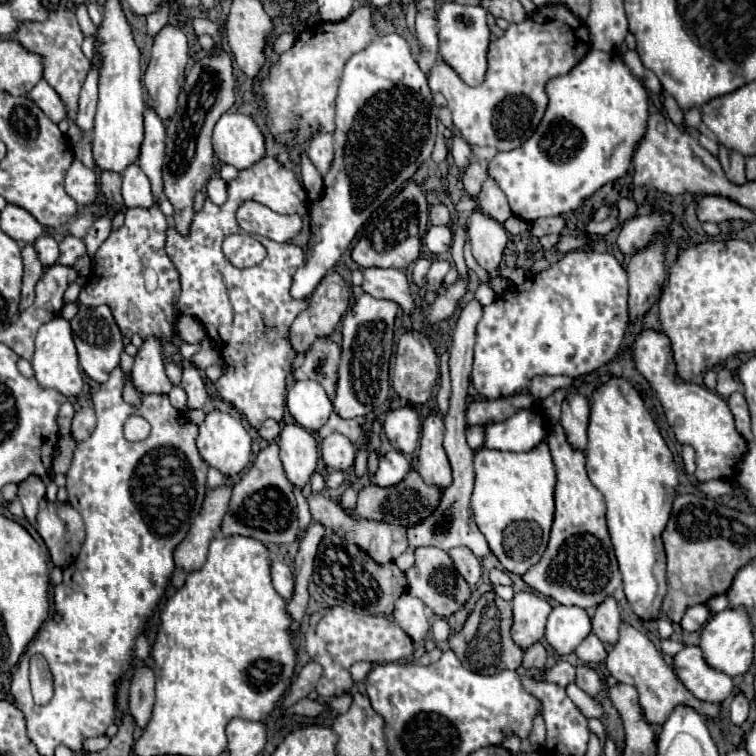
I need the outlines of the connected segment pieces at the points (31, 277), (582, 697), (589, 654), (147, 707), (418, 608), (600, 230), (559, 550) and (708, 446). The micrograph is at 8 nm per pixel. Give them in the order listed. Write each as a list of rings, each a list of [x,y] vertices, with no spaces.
[[[26,244],[22,248],[22,258],[24,258],[24,280],[22,280],[22,302],[20,310],[28,308],[34,302],[34,286],[42,276],[42,264],[38,260],[38,254],[32,244]]]
[[[568,684],[566,686],[566,692],[568,692],[568,696],[574,700],[574,704],[578,704],[578,708],[582,708],[582,712],[584,712],[584,716],[586,718],[600,718],[600,714],[602,714],[602,706],[594,700],[594,698],[590,698],[590,696],[586,696],[586,692],[582,692],[576,684]]]
[[[588,634],[576,648],[576,656],[586,664],[600,664],[606,660],[606,648],[594,634]]]
[[[146,664],[134,668],[134,676],[130,682],[130,714],[134,716],[140,728],[150,720],[150,712],[154,706],[154,672]]]
[[[410,594],[398,598],[398,604],[394,608],[394,622],[414,640],[416,646],[424,642],[430,630],[428,620],[424,616],[424,604]]]
[[[614,210],[614,214],[610,214],[604,222],[594,222],[594,220],[586,222],[584,234],[586,234],[586,236],[604,236],[604,234],[608,234],[612,228],[616,228],[616,226],[618,226],[618,220],[616,220],[616,210]]]
[[[560,424],[550,430],[548,446],[558,478],[554,490],[554,524],[546,552],[542,554],[538,564],[534,564],[526,574],[522,574],[522,580],[532,590],[556,600],[558,604],[578,606],[584,610],[594,608],[604,602],[606,596],[612,596],[618,586],[622,586],[622,574],[606,530],[606,506],[602,494],[592,486],[586,474],[584,454],[570,448]]]
[[[644,330],[638,334],[634,342],[634,364],[636,370],[652,384],[656,390],[666,420],[672,426],[676,440],[680,444],[690,444],[696,452],[696,480],[730,480],[734,476],[736,460],[746,452],[746,440],[736,432],[732,412],[722,396],[708,390],[706,386],[698,386],[692,382],[680,382],[674,372],[674,360],[672,360],[672,346],[670,338],[664,332],[658,330]]]

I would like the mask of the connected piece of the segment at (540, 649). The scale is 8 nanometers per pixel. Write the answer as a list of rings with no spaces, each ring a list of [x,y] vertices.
[[[540,642],[530,646],[524,652],[524,660],[522,660],[524,668],[538,668],[538,670],[542,670],[544,664],[546,664],[546,650],[544,650],[544,646]]]

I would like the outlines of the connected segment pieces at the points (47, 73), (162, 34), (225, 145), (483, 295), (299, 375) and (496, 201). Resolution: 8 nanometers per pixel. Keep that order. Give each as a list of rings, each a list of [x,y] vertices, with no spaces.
[[[58,6],[50,8],[50,16],[44,22],[26,22],[14,36],[28,52],[42,56],[44,66],[44,80],[58,92],[62,102],[66,104],[66,118],[70,122],[76,120],[78,114],[78,96],[84,84],[84,78],[90,70],[90,60],[82,52],[84,32],[78,26],[78,20],[72,10],[60,10]]]
[[[166,24],[156,36],[154,36],[154,46],[152,46],[152,58],[150,64],[146,68],[144,74],[144,86],[148,90],[150,96],[150,106],[158,112],[158,116],[162,120],[174,116],[174,108],[176,108],[176,98],[178,92],[184,84],[184,70],[188,64],[188,42],[186,42],[186,34],[182,32],[180,26],[176,24]]]
[[[226,112],[212,134],[214,154],[238,170],[252,168],[264,158],[264,134],[258,124],[240,112]]]
[[[480,284],[480,288],[478,288],[478,290],[476,290],[476,294],[474,294],[474,300],[478,300],[482,306],[492,304],[492,302],[494,302],[494,298],[496,298],[496,294],[494,294],[486,284]]]
[[[320,336],[304,354],[304,360],[294,368],[294,380],[314,380],[318,382],[330,400],[336,398],[338,386],[338,364],[340,364],[340,346],[328,338]]]
[[[486,178],[484,186],[482,186],[482,192],[480,192],[480,196],[476,198],[476,202],[478,202],[478,208],[480,208],[484,214],[488,214],[490,218],[494,218],[494,220],[500,222],[500,224],[502,224],[506,218],[512,216],[510,206],[506,204],[504,192],[502,192],[502,190],[494,184],[494,180],[490,180],[490,178]]]

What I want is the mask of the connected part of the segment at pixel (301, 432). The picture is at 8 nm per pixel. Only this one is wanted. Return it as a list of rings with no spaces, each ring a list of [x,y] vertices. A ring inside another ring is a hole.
[[[286,424],[280,432],[280,460],[288,482],[302,490],[316,470],[318,442],[314,434],[298,424]]]

